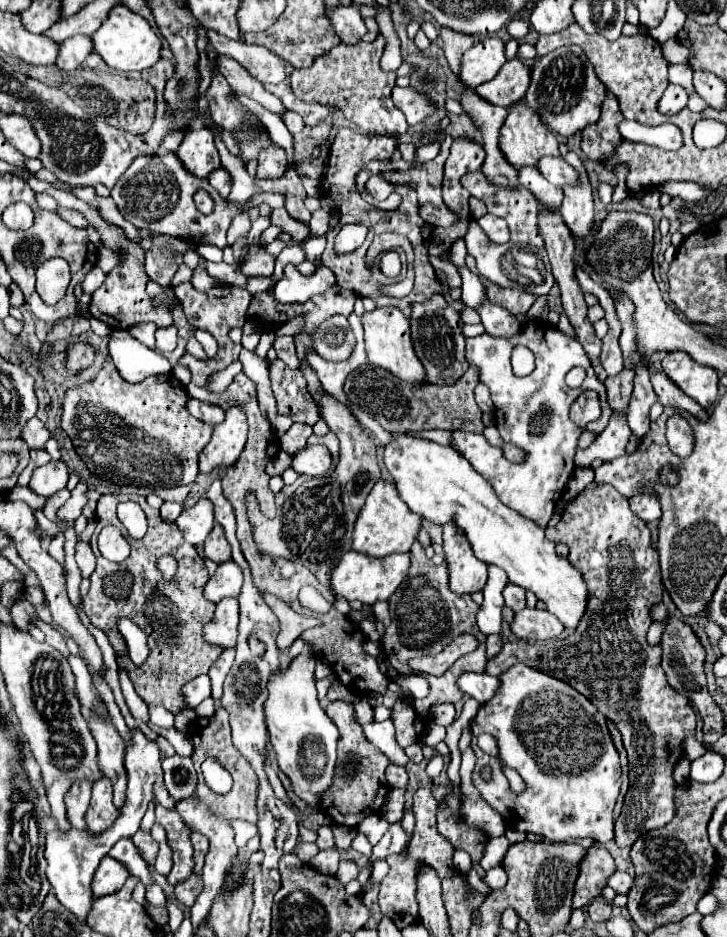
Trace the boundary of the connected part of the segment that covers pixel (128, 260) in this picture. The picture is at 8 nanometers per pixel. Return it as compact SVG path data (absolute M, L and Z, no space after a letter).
M31 178L29 180L29 186L35 190L35 192L45 192L49 196L53 196L57 200L59 206L63 208L71 208L71 210L79 210L87 222L91 226L95 226L103 238L103 244L115 252L121 254L121 266L111 270L103 282L101 288L97 288L91 296L91 304L89 304L89 312L93 318L105 322L109 328L113 330L127 330L139 322L155 322L157 326L169 326L173 324L173 318L171 318L171 312L165 308L165 306L159 306L159 308L153 308L151 306L151 300L145 292L145 284L147 284L147 274L145 274L145 268L143 268L143 258L145 258L145 248L127 240L123 230L119 226L113 226L109 222L105 222L93 208L89 208L83 200L75 198L71 192L63 192L63 190L55 190L49 182L41 182L37 178Z

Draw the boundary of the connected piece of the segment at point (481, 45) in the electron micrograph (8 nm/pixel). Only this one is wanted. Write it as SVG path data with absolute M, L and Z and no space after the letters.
M495 36L483 38L463 54L457 80L465 88L477 88L489 82L505 62L505 44Z

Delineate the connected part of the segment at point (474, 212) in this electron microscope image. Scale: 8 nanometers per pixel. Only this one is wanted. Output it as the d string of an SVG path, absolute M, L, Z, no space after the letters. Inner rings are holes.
M473 196L469 199L469 209L472 218L475 220L478 220L488 212L485 204Z

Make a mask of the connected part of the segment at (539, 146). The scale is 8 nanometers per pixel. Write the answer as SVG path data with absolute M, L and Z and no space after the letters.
M523 100L509 106L509 116L499 136L499 148L513 168L537 168L543 156L559 156L557 146L555 134L525 106Z

